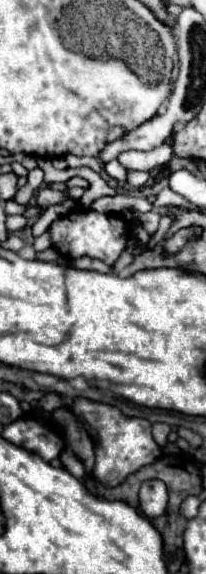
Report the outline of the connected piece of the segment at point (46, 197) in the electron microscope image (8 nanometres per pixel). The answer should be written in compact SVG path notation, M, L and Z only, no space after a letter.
M45 187L45 189L39 189L39 193L37 193L37 205L49 207L49 205L55 205L55 203L65 201L65 197L67 197L65 191L55 191L55 189Z

